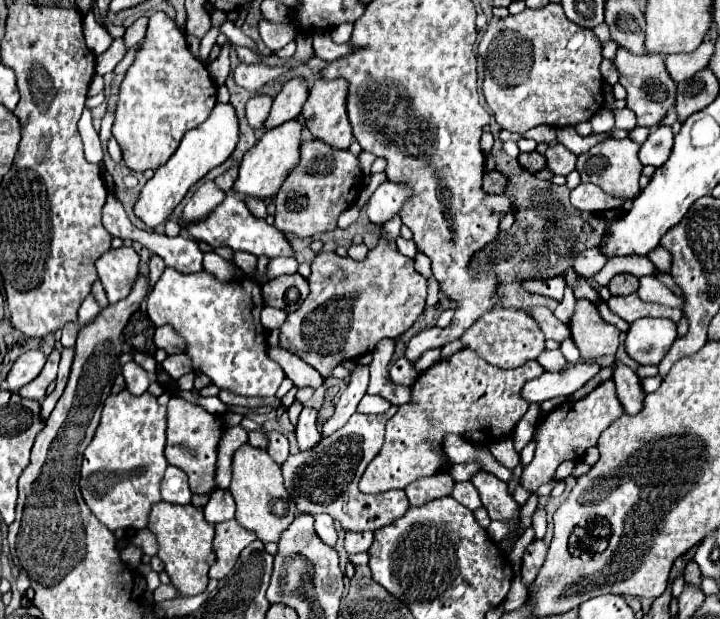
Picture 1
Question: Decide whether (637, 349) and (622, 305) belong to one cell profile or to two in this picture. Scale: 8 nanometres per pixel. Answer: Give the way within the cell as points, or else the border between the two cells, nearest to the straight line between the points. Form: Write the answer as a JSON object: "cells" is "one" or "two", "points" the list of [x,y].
{"cells":"two","points":[[630,325],[633,322],[635,322],[635,320],[639,320],[639,318],[646,317],[668,318],[669,320],[672,320],[676,323]]}

